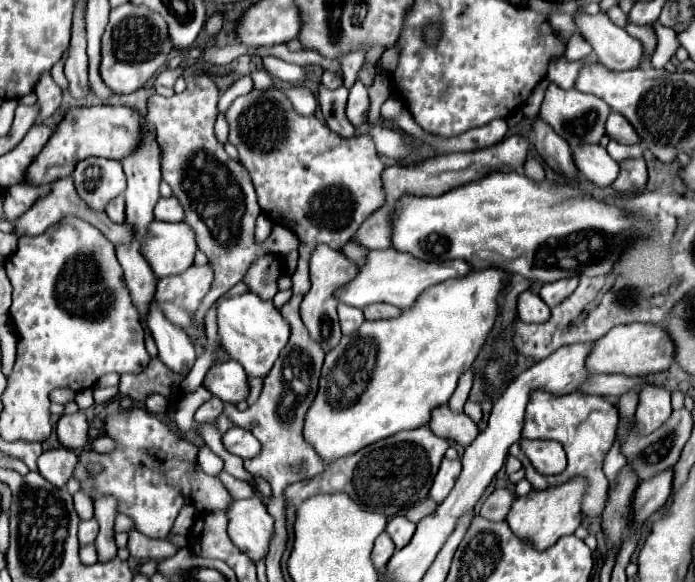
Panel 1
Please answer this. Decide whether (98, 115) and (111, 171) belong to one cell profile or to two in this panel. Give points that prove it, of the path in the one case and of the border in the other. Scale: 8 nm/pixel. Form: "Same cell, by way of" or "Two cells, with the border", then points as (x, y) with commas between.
Two cells, with the border (72, 175), (73, 170), (77, 165), (77, 162), (91, 156), (121, 161)

